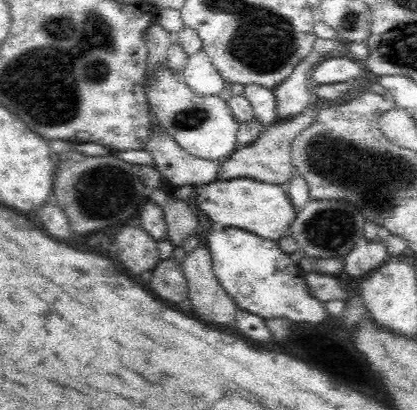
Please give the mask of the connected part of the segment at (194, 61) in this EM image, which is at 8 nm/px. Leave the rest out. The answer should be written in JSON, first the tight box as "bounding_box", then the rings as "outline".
{"bounding_box":[183,48,228,96],"outline":[[[202,48],[188,58],[183,74],[187,85],[198,96],[219,96],[228,87],[212,64],[211,57],[203,53]]]}

